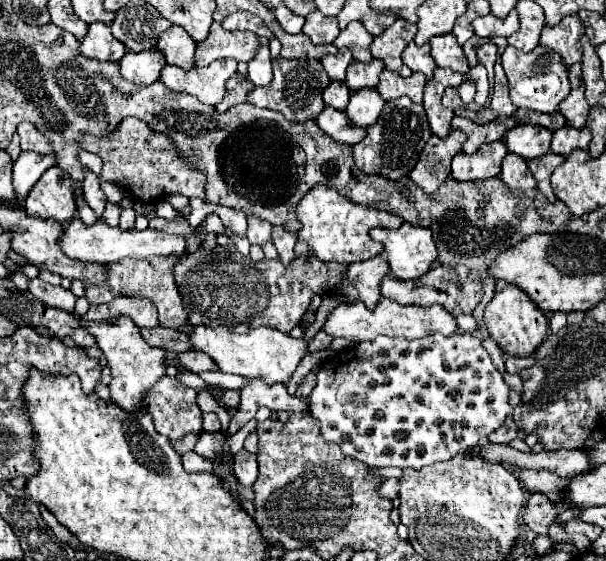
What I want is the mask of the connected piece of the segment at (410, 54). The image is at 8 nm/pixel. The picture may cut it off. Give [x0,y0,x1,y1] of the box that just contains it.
[403,41,435,79]

